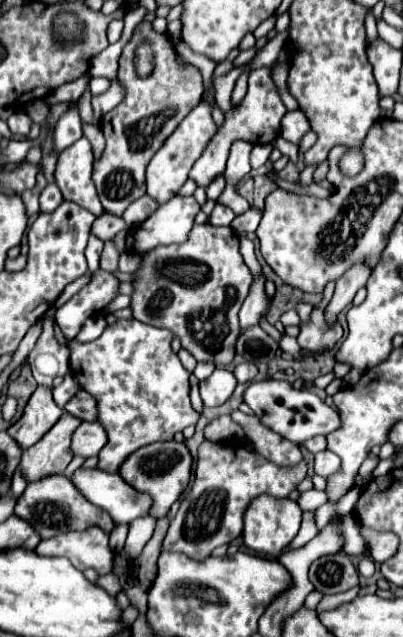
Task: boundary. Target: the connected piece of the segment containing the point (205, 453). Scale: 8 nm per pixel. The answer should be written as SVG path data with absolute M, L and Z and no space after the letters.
M243 440L201 442L193 486L183 492L181 506L167 530L163 550L183 552L195 560L209 558L217 546L229 544L243 532L243 514L253 498L261 494L287 498L307 476L307 460L293 466L277 466L245 446Z

